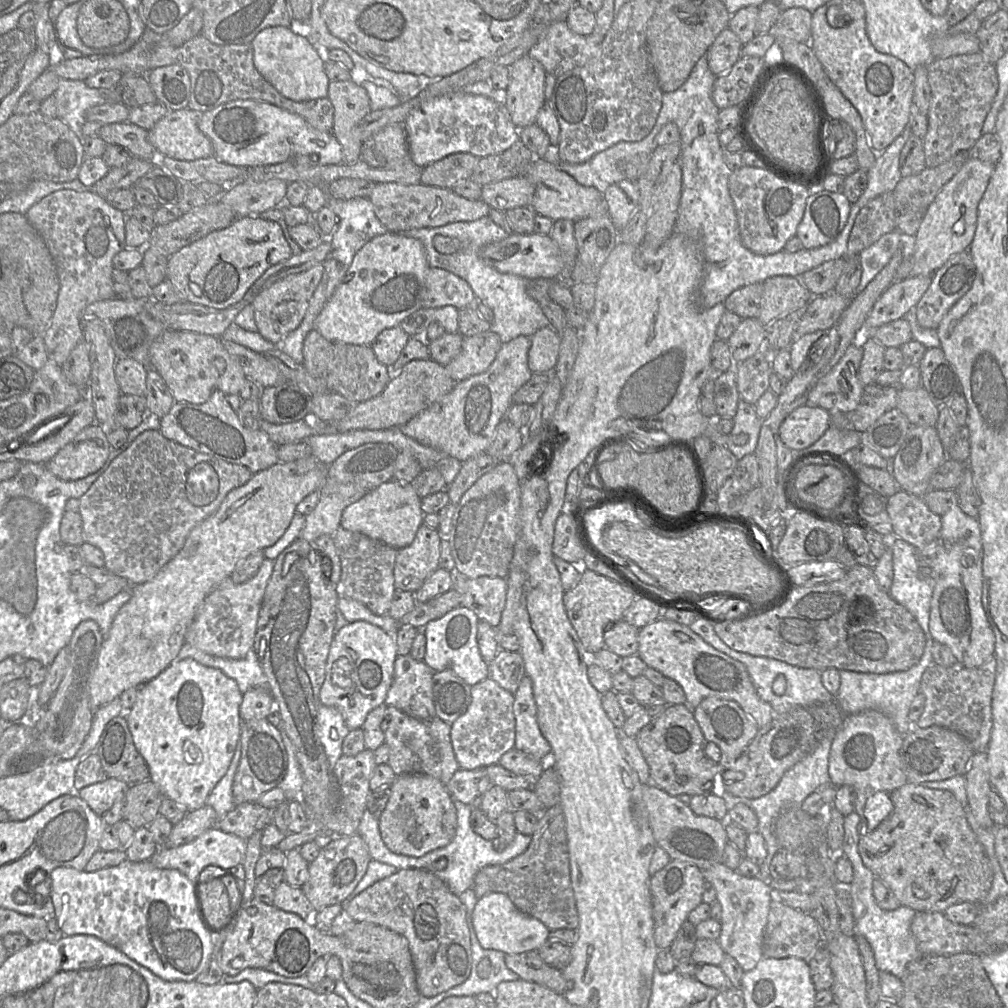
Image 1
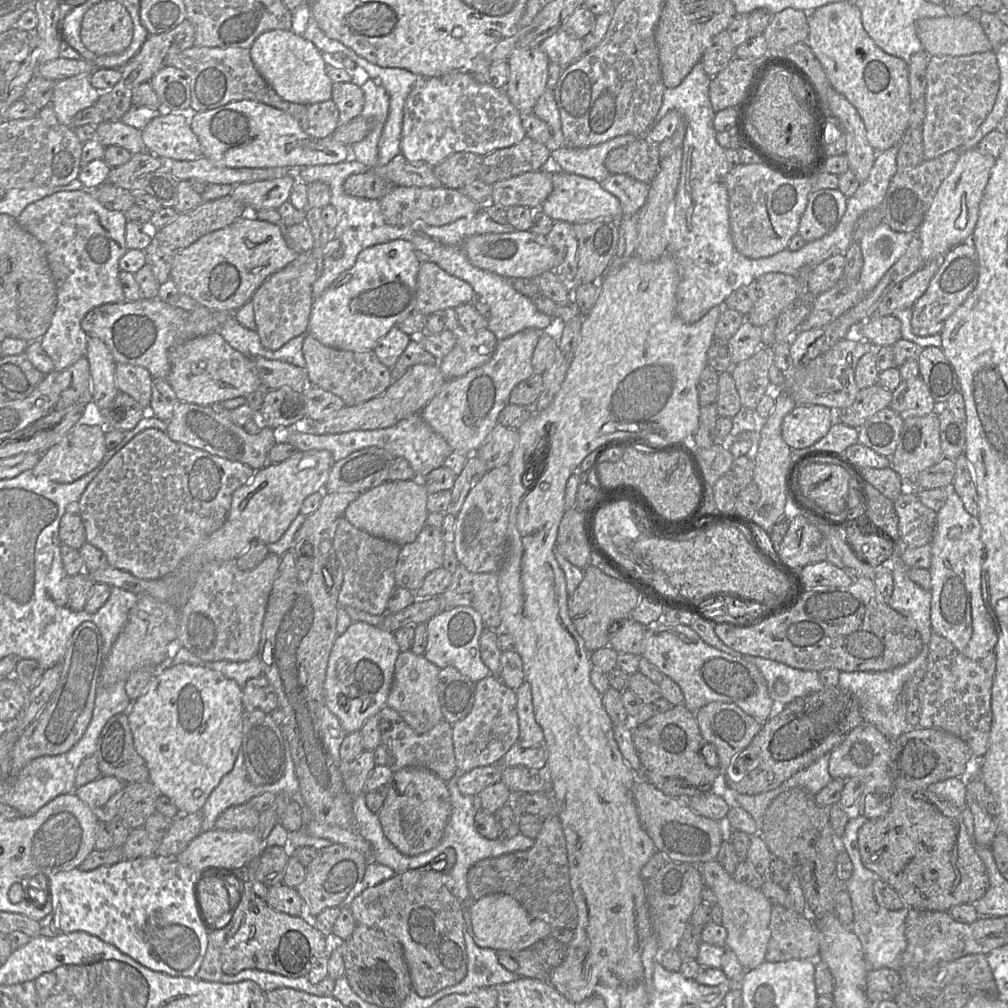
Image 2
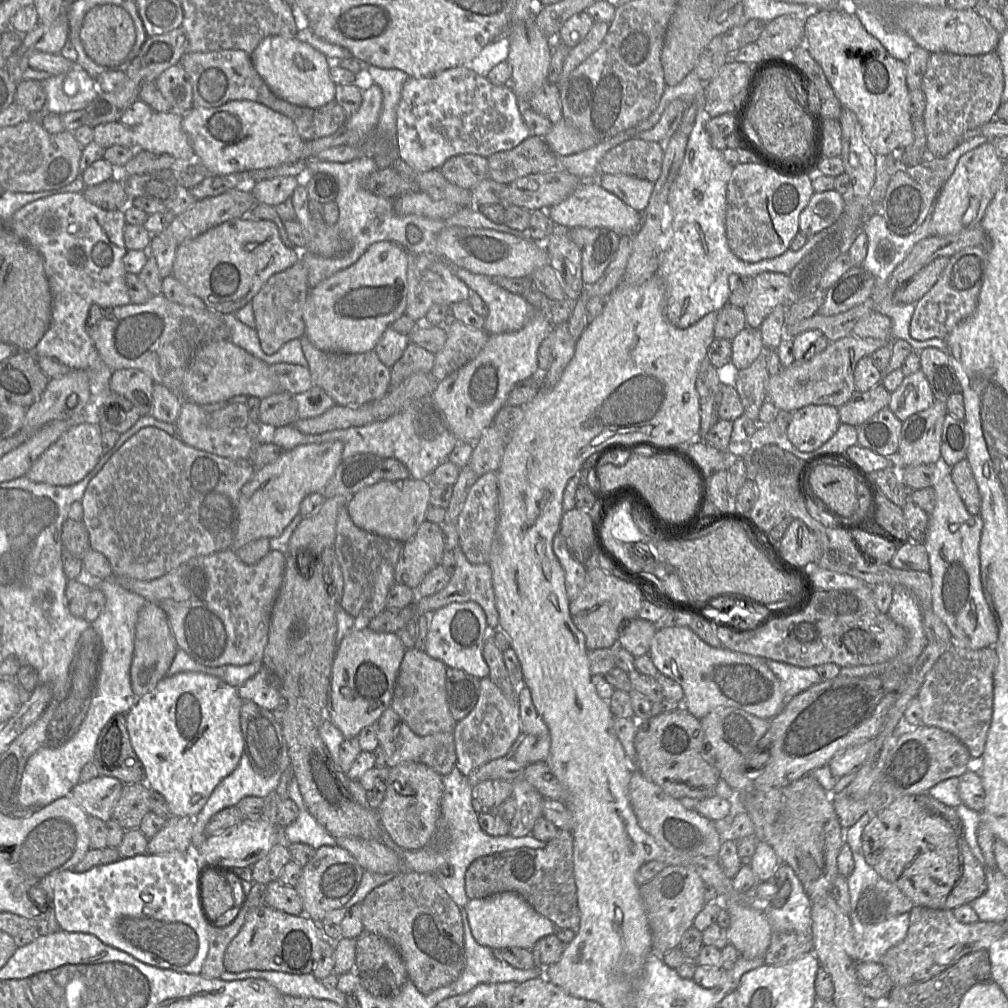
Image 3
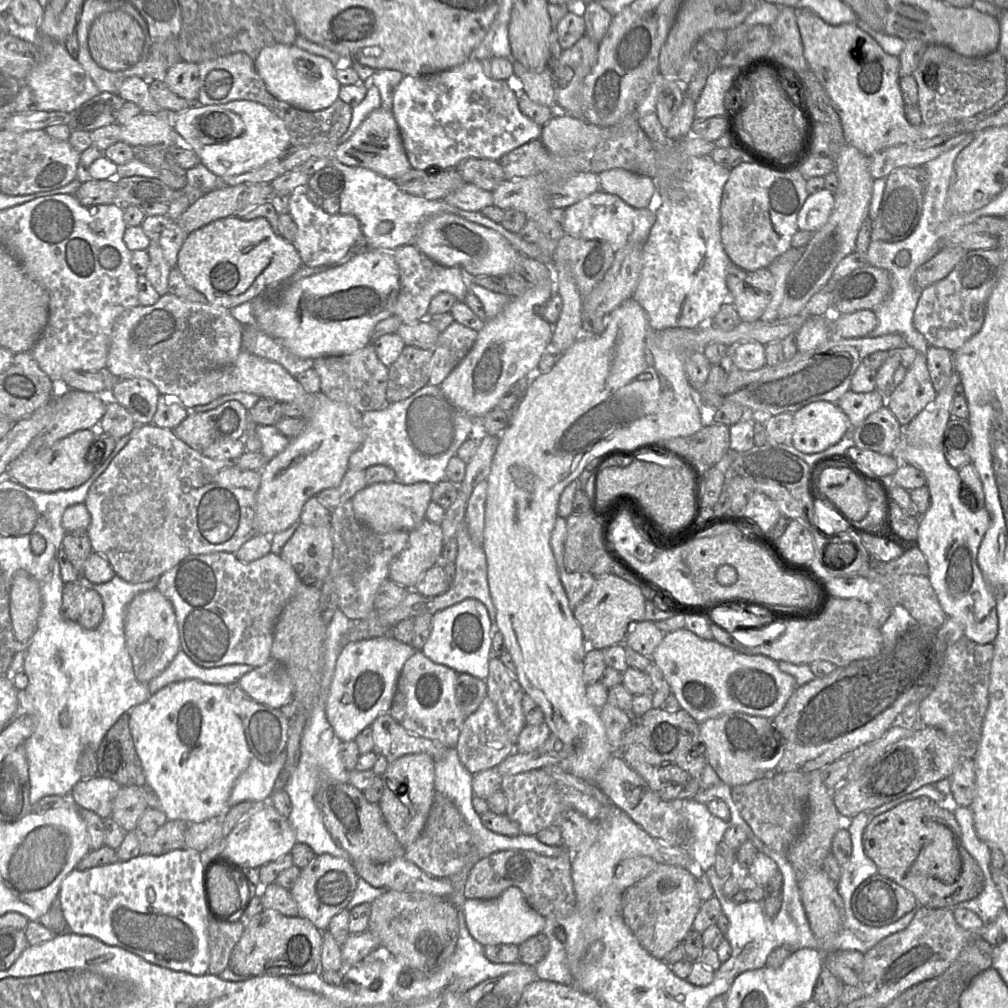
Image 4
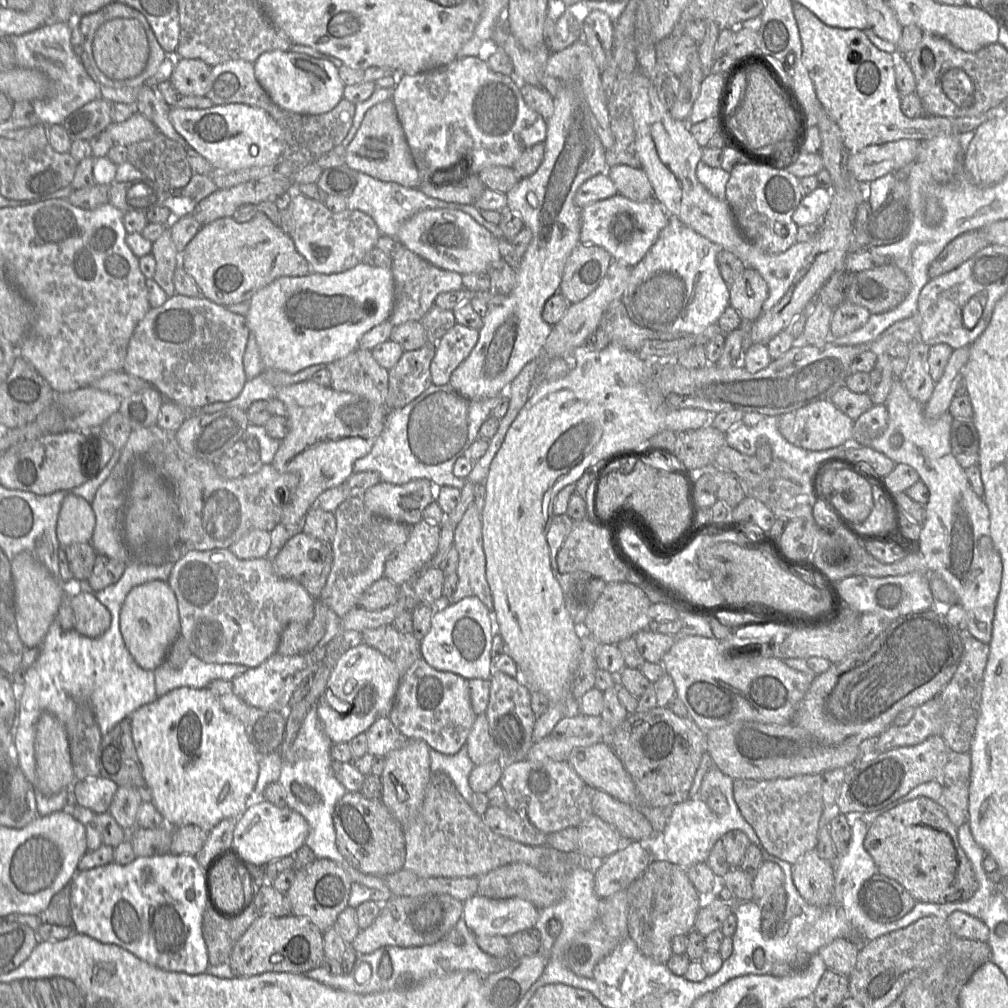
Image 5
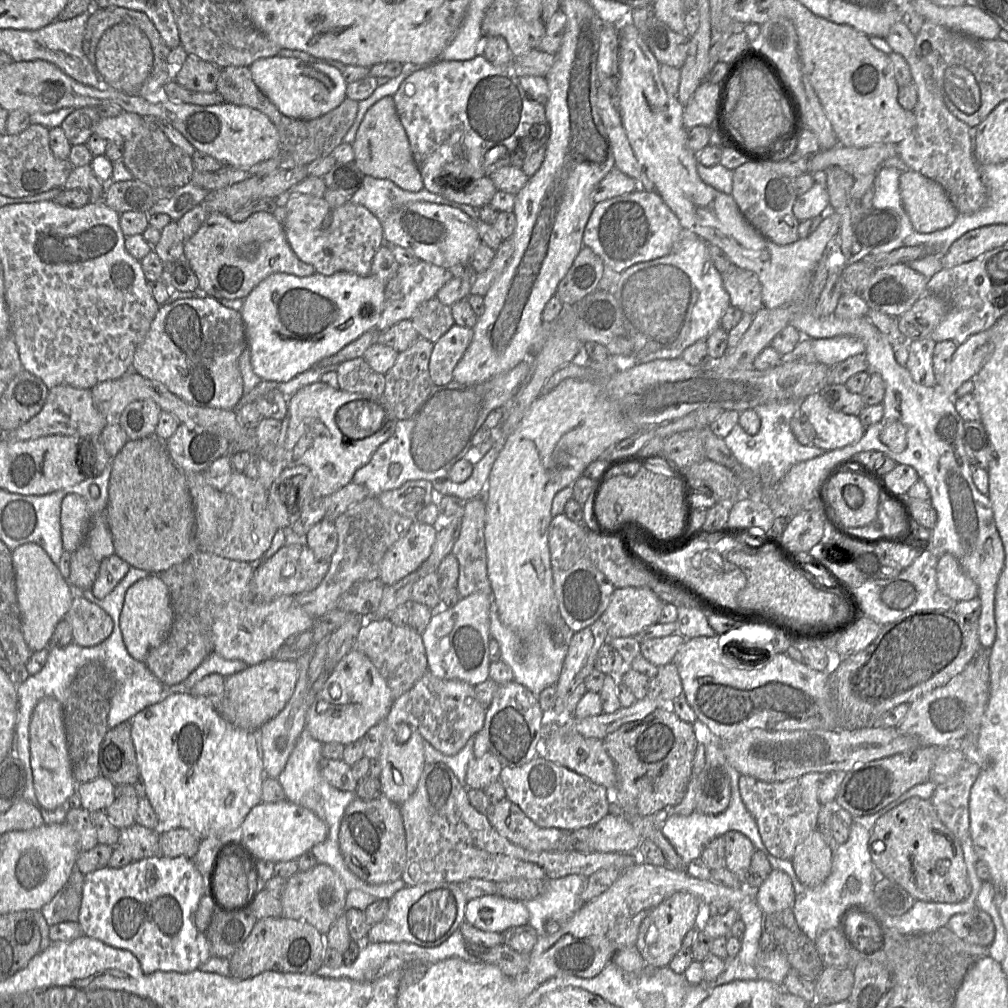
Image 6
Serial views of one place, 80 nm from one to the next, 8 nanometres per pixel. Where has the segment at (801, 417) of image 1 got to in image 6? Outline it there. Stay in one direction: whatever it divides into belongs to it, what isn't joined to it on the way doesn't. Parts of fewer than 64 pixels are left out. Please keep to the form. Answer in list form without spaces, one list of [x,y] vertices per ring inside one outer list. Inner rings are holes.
[[[821,393],[802,400],[799,411],[814,428],[813,446],[826,451],[858,442],[866,430],[858,416],[835,411]]]

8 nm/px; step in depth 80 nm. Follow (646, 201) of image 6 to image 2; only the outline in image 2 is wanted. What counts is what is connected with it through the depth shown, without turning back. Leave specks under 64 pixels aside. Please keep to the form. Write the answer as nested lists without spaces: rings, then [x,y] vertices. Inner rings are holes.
[[[553,170],[552,183],[551,194],[539,208],[552,220],[564,221],[573,225],[598,219],[614,221],[623,219],[620,201],[604,190],[597,181],[560,170]]]

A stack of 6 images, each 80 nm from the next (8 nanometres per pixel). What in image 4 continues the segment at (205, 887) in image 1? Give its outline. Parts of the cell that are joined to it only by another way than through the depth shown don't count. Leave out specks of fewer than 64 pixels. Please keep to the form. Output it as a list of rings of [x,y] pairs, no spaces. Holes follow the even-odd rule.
[[[218,865],[210,870],[208,894],[212,908],[218,913],[229,914],[240,907],[240,891],[228,866]]]

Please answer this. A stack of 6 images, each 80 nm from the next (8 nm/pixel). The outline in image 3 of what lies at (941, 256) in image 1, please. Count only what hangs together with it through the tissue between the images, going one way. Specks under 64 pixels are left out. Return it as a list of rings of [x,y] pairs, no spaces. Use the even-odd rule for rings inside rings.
[[[990,141],[963,154],[953,170],[951,176],[944,183],[935,200],[931,211],[931,234],[932,236],[948,236],[959,233],[962,230],[972,228],[980,224],[985,211],[991,202],[997,179],[1002,171],[1004,161],[995,153]]]

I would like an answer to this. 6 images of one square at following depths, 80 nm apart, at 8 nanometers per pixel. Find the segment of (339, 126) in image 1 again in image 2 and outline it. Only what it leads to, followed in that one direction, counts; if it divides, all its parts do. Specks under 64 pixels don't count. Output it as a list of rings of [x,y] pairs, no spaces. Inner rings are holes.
[[[333,82],[332,100],[339,111],[338,126],[342,126],[361,114],[364,93],[354,82]]]

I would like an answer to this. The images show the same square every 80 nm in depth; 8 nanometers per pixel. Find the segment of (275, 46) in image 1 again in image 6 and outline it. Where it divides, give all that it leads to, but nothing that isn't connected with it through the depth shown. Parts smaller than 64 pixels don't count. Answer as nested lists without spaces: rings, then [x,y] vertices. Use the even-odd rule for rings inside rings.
[[[279,55],[260,58],[250,66],[257,87],[285,116],[309,120],[320,117],[339,106],[346,98],[348,83],[339,69],[322,63]]]

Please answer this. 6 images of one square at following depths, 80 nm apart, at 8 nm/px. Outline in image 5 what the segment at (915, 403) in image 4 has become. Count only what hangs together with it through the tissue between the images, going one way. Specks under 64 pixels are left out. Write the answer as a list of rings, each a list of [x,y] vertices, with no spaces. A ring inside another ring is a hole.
[[[922,341],[910,344],[910,353],[900,380],[909,395],[922,405],[930,399],[935,384],[928,372],[930,346]]]

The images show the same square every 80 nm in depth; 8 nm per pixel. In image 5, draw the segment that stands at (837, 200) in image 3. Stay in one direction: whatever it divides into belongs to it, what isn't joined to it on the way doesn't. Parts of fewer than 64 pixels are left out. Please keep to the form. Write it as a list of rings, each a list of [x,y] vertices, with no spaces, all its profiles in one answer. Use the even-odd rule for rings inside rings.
[[[817,187],[810,194],[805,195],[792,218],[800,227],[811,223],[820,222],[830,207],[832,191]]]

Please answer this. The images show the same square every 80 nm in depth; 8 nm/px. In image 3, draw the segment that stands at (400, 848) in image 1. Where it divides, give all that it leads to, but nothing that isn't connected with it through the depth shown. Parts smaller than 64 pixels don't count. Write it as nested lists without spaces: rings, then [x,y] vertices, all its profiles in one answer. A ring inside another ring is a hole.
[[[405,761],[390,768],[385,783],[386,792],[376,810],[384,831],[405,850],[417,850],[429,844],[439,827],[444,793],[442,776],[426,764]]]

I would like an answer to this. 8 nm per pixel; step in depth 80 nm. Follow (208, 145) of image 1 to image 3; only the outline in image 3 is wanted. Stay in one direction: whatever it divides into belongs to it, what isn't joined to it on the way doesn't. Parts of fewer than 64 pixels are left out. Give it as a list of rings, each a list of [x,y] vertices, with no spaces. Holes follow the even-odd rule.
[[[154,111],[132,128],[133,147],[136,150],[167,153],[178,160],[194,161],[194,150],[182,128],[183,114],[176,111]]]

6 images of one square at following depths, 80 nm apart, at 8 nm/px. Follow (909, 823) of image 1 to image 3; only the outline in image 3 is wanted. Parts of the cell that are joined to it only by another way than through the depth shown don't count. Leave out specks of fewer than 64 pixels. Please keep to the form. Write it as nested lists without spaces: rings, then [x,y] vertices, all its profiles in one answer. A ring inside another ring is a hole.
[[[929,793],[896,798],[864,827],[861,844],[866,863],[881,878],[897,886],[915,906],[953,910],[969,904],[987,889],[984,867],[966,842],[963,825],[955,808],[943,804]]]

